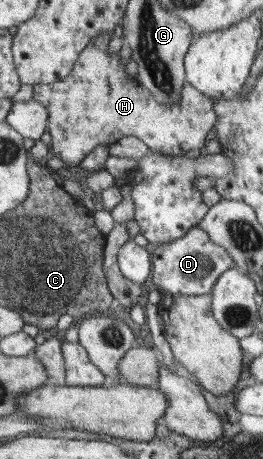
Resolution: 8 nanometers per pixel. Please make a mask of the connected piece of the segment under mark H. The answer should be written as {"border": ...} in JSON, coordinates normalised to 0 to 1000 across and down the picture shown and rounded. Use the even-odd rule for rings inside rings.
{"border":[[[422,74],[357,85],[297,122],[297,135],[255,170],[202,183],[125,187],[125,214],[167,227],[186,244],[186,290],[198,298],[205,338],[243,351],[247,359],[297,359],[373,316],[418,318],[487,294],[540,305],[570,327],[601,327],[624,336],[662,333],[669,340],[776,320],[791,292],[814,285],[829,259],[814,240],[814,218],[707,176],[707,185],[684,194],[692,216],[681,229],[597,224],[570,194],[540,185],[525,161],[490,166],[479,142],[456,137],[460,115],[411,118],[411,94],[426,81]]]}

